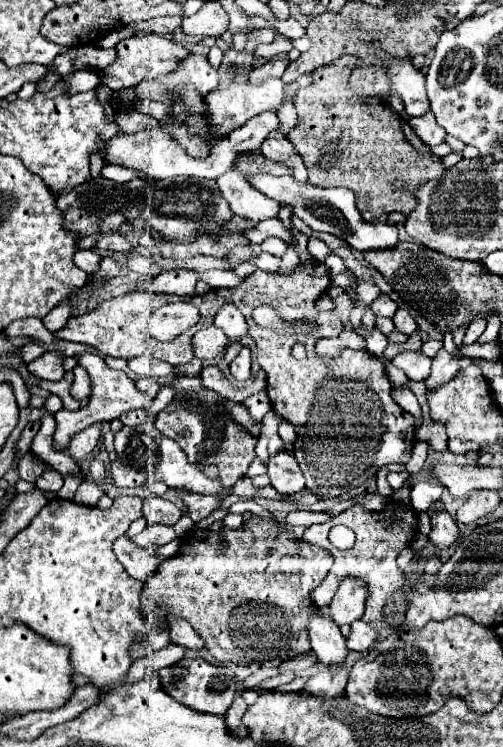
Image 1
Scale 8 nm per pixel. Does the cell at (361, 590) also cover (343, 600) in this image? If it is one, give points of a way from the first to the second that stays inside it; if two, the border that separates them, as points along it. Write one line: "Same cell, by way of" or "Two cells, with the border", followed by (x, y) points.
Same cell, by way of (358, 596)

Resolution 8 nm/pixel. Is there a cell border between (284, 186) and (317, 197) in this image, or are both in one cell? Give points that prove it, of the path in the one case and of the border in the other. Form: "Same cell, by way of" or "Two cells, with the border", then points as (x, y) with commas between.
Same cell, by way of (301, 192)

